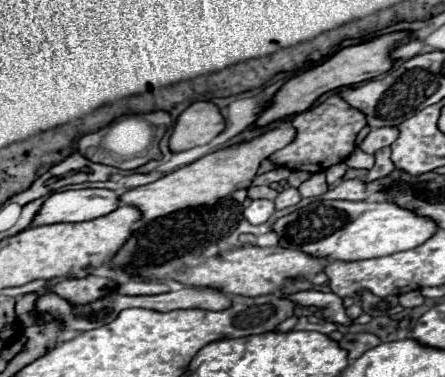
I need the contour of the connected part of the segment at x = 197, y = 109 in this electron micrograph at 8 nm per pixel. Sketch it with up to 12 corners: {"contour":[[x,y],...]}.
{"contour":[[192,102],[176,120],[170,150],[212,142],[224,118],[212,102]]}

